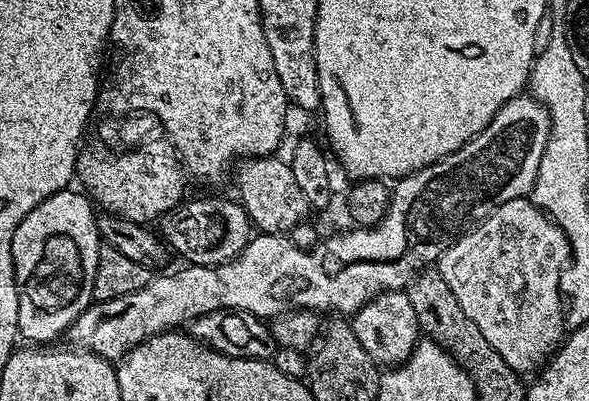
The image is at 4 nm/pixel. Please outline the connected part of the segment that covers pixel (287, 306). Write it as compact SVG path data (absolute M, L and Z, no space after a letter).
M521 95L510 99L505 105L500 108L494 115L494 119L486 126L477 137L470 139L458 151L447 153L441 161L435 161L433 165L428 165L425 169L419 169L416 173L412 173L409 177L401 177L391 186L390 196L388 198L388 210L386 215L376 225L367 227L348 227L345 233L336 233L333 237L317 240L316 245L312 249L300 249L291 239L291 236L281 235L279 233L261 233L257 232L249 241L248 245L238 254L233 261L224 261L221 265L188 265L180 269L177 273L168 273L169 271L161 272L159 275L153 276L149 280L146 287L142 287L138 291L134 291L130 295L118 295L118 299L110 299L109 301L97 301L88 306L86 311L82 311L82 315L78 315L78 319L74 319L74 323L68 328L66 337L75 348L88 349L92 353L98 354L100 357L106 358L107 361L116 363L127 357L128 352L136 345L147 339L147 337L156 337L159 333L166 333L175 330L177 327L187 326L188 322L198 319L202 315L206 315L210 311L218 311L219 309L237 309L238 311L246 311L253 313L256 317L271 319L280 317L284 313L291 313L293 309L315 309L317 311L325 311L324 309L333 309L331 312L336 315L351 315L357 313L367 301L373 301L380 293L391 293L393 291L403 290L410 282L416 280L417 273L435 266L445 251L447 251L463 233L467 233L474 225L479 225L485 221L491 213L498 207L502 207L502 203L510 203L510 199L518 199L519 197L528 197L532 192L532 184L538 175L538 163L542 163L542 151L546 151L546 143L550 135L550 115L546 111L546 107L541 101L536 100L531 95Z

